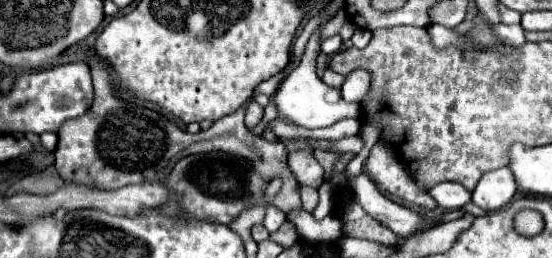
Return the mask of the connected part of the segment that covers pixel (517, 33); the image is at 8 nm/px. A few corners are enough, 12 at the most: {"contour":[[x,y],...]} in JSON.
{"contour":[[493,25],[503,45],[521,47],[527,41],[521,25]]}

